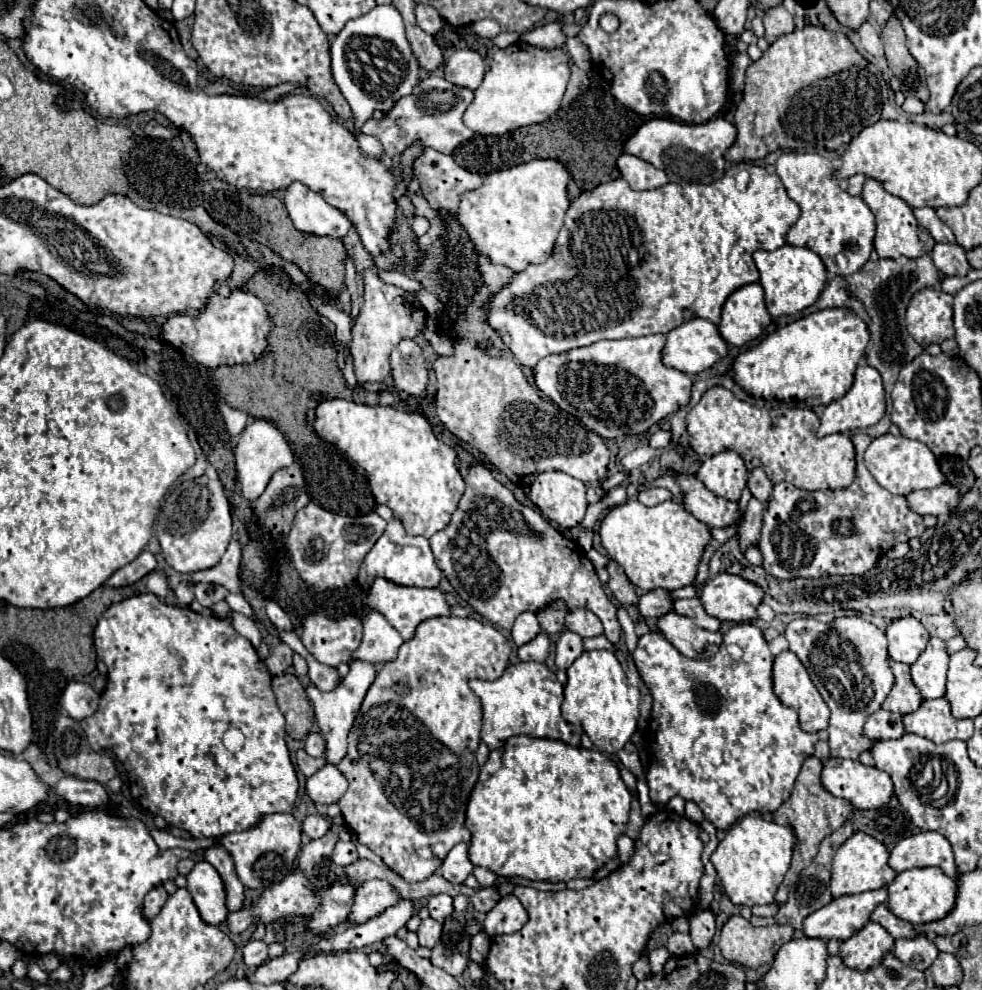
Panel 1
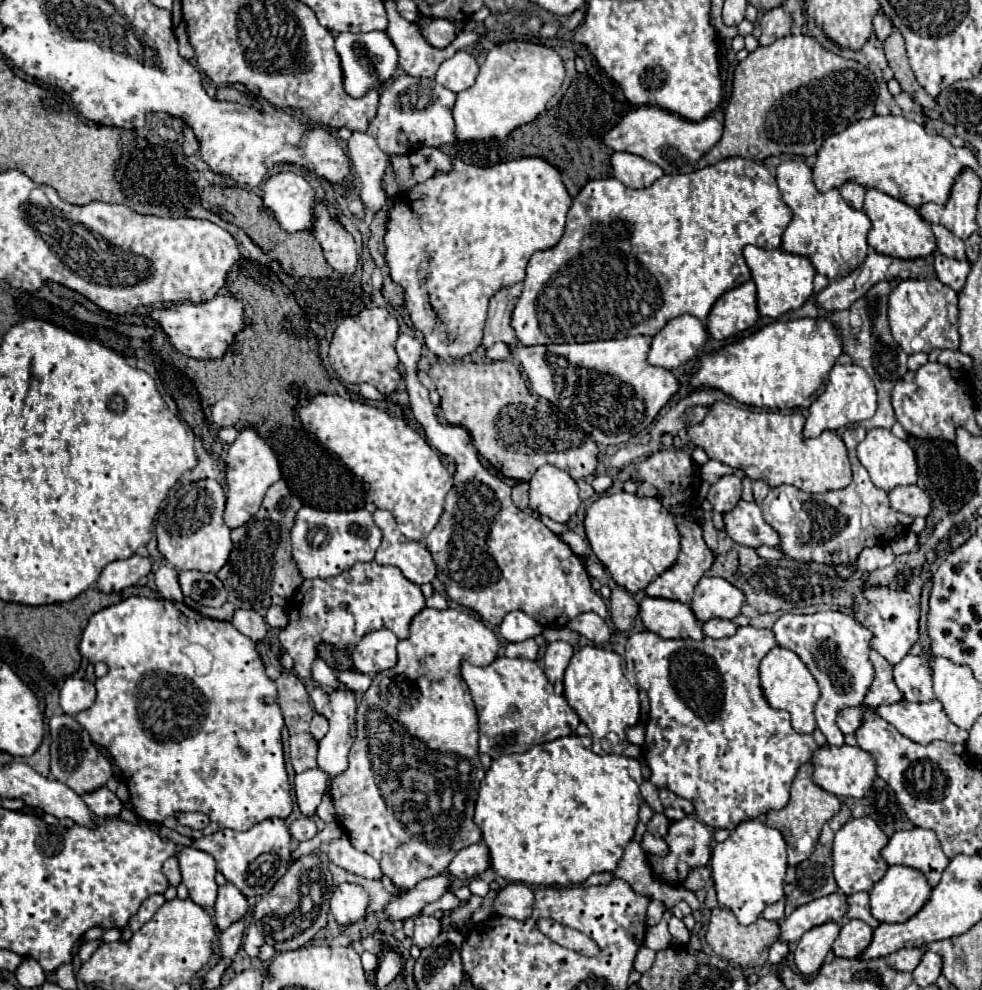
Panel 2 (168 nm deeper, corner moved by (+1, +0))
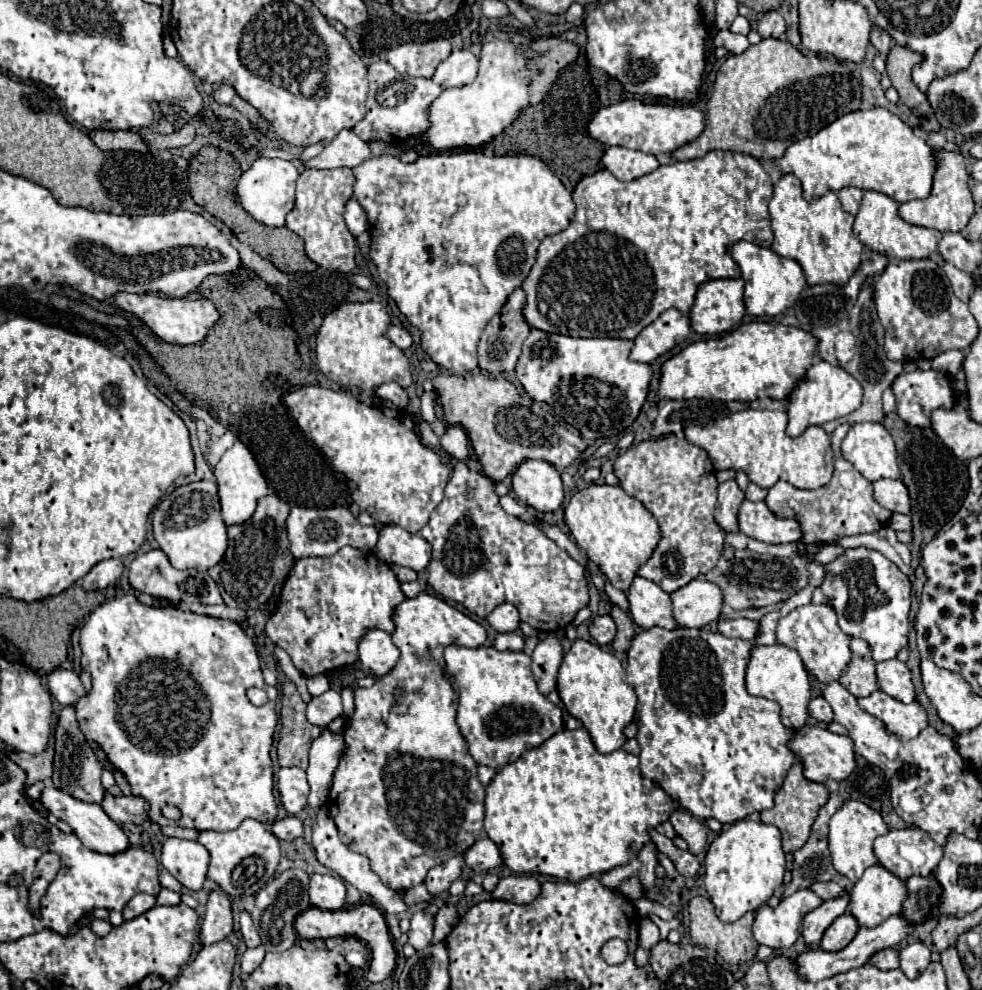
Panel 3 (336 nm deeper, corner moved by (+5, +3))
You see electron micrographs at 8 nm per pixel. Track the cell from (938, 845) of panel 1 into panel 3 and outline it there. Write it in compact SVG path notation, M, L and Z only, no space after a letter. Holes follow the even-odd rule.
M908 826L904 830L890 830L888 834L878 836L874 842L874 854L886 870L890 870L892 874L896 874L902 880L908 880L910 876L930 876L942 860L942 846L938 846L920 828Z

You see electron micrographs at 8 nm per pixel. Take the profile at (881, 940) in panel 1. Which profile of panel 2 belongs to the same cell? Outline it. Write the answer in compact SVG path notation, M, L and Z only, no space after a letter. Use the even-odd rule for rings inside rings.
M850 919L842 925L840 935L832 945L832 951L836 957L856 959L870 945L870 939L872 939L872 927L858 919Z

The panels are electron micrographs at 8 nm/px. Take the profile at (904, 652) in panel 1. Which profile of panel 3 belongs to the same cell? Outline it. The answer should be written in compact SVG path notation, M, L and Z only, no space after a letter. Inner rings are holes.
M854 548L826 566L826 578L822 584L824 596L832 598L832 608L838 616L842 632L858 636L870 644L872 658L876 662L896 658L898 650L908 644L910 628L910 580L888 558L876 550Z

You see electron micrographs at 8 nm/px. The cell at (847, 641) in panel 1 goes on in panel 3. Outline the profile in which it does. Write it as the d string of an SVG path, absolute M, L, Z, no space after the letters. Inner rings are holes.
M806 604L792 610L788 616L778 620L776 626L778 644L792 648L800 654L804 668L810 676L814 676L820 684L834 684L840 682L840 678L846 674L846 668L850 664L850 636L846 636L838 628L838 620L834 616L834 610L826 604Z

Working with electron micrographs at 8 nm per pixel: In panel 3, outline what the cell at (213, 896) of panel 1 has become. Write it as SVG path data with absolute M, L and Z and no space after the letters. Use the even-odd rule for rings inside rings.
M168 838L162 846L160 864L188 890L202 890L210 864L210 854L192 840Z

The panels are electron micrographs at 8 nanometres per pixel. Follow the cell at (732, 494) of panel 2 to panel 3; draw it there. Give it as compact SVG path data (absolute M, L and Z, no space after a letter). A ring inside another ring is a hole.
M728 480L718 486L714 518L724 530L736 532L736 516L738 516L738 508L740 508L742 500L744 500L744 492L738 488L736 480Z

